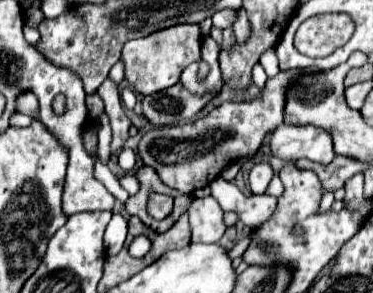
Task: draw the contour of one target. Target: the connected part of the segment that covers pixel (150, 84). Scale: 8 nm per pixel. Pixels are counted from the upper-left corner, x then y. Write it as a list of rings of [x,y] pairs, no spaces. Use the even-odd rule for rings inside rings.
[[[173,25],[149,37],[129,41],[125,43],[121,55],[125,63],[125,79],[141,95],[165,91],[175,83],[179,83],[179,77],[189,63],[199,61],[199,49],[201,49],[201,33],[197,25]]]

